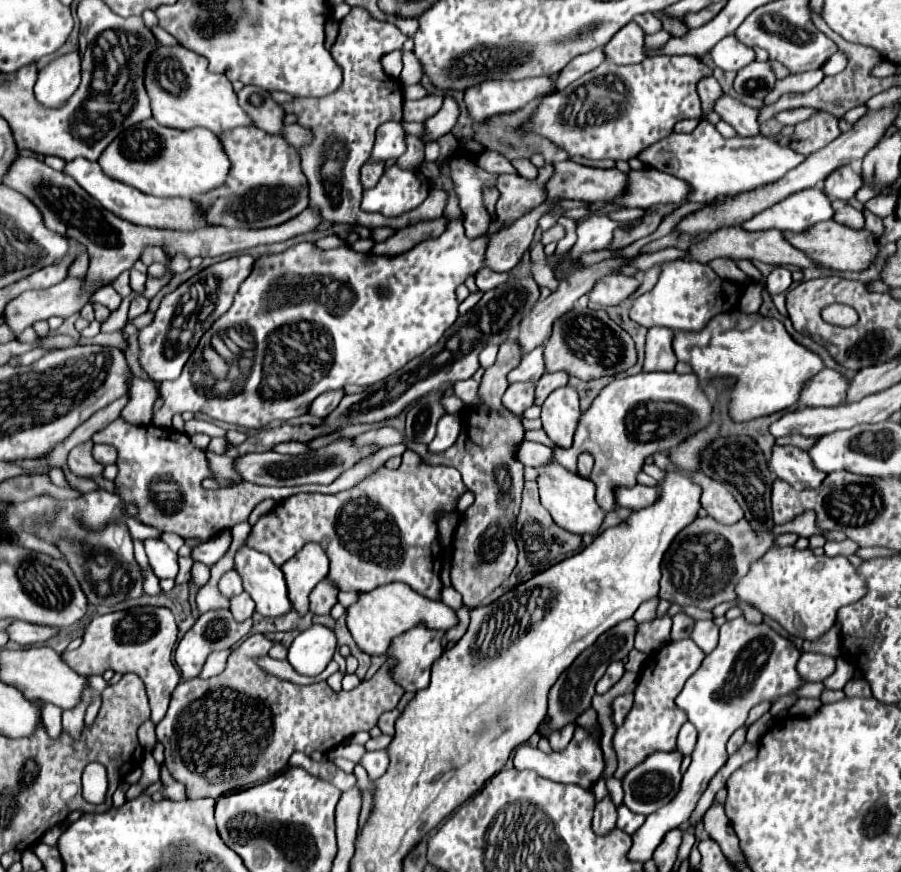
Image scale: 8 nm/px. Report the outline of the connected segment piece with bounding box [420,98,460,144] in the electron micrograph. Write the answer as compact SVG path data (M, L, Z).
M446 98L444 106L438 110L438 114L434 114L432 118L428 118L424 122L424 134L420 136L420 140L424 144L426 142L436 142L440 136L448 134L452 130L452 126L456 124L458 114L460 114L458 104L452 98Z

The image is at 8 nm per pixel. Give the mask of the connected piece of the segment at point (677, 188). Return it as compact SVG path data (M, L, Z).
M654 168L632 170L630 178L634 178L634 192L630 190L630 194L620 202L628 208L652 208L658 204L682 206L688 202L692 192L688 182Z

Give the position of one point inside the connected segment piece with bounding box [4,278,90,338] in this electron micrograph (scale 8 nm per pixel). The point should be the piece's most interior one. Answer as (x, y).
(64, 299)

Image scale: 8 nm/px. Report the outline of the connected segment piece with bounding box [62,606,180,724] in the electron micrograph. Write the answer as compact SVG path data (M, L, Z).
M136 606L130 610L122 610L122 612L112 612L112 614L104 614L104 616L96 616L84 630L84 638L80 648L72 650L72 652L64 652L62 658L66 660L68 666L72 666L74 670L78 670L84 676L96 676L102 674L104 670L112 669L114 672L134 672L138 674L144 684L146 684L146 692L150 698L150 708L152 708L152 720L158 724L170 704L170 696L174 692L174 688L178 686L178 670L172 664L172 648L176 644L176 636L178 636L178 626L174 622L174 616L168 608L160 608L160 606Z

